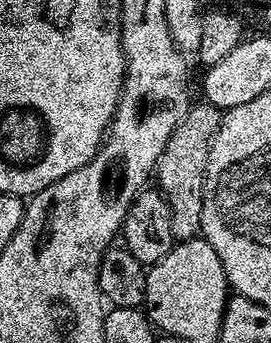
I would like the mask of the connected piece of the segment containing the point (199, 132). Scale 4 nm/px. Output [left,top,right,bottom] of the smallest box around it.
[153,100,221,240]

